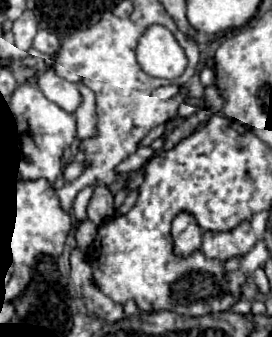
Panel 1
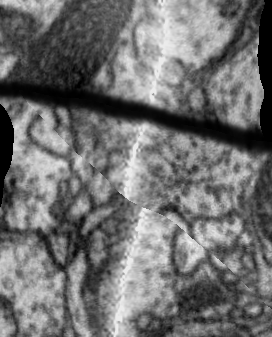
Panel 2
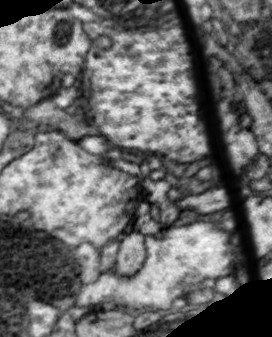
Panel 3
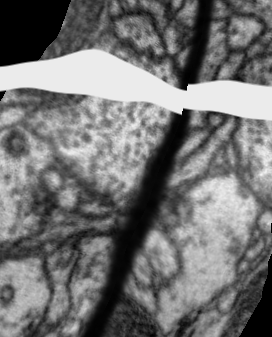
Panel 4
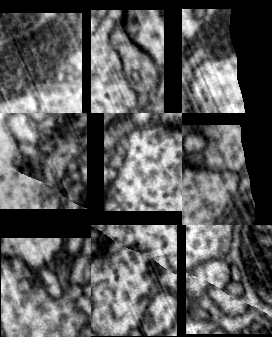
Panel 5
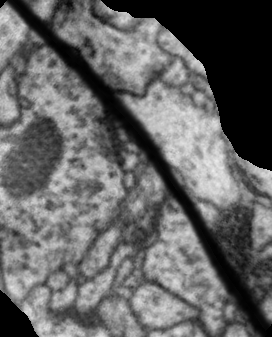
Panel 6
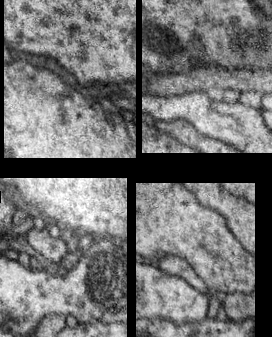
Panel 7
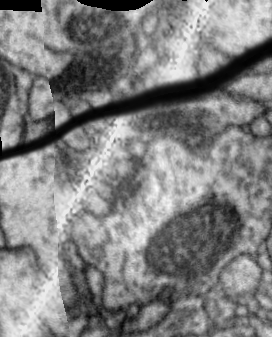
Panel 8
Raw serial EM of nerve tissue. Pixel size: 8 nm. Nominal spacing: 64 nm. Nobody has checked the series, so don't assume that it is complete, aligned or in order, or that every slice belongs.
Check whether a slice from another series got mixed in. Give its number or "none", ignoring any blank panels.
7

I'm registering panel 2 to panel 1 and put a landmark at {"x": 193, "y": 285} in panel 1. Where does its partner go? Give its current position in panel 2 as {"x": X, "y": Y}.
{"x": 202, "y": 291}

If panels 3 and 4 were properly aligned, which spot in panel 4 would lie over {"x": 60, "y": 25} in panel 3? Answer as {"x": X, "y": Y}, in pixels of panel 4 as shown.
{"x": 6, "y": 145}

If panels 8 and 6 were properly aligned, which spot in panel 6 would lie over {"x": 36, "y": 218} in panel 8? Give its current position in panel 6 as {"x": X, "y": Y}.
{"x": 157, "y": 119}

